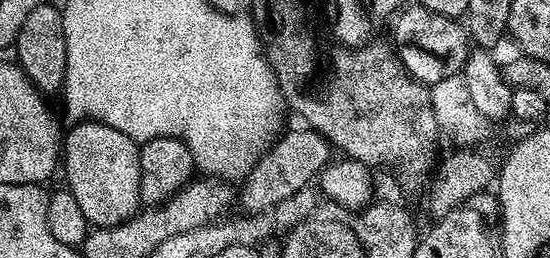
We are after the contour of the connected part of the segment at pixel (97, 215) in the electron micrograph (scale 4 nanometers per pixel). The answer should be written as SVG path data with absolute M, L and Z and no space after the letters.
M80 121L70 126L61 145L61 165L67 168L66 188L77 199L88 226L125 223L141 209L139 200L140 146L99 121Z

